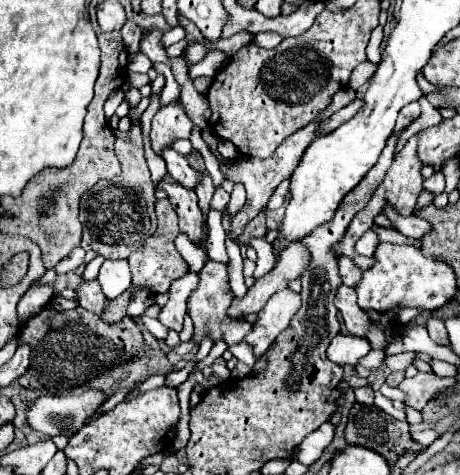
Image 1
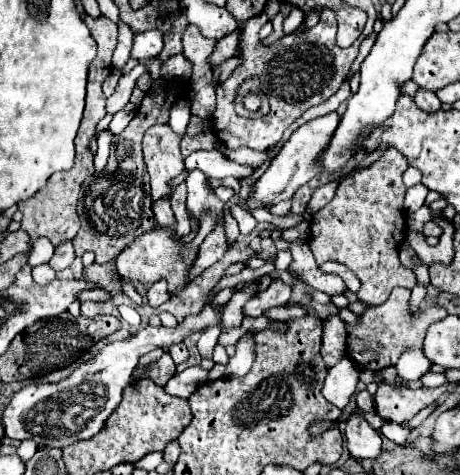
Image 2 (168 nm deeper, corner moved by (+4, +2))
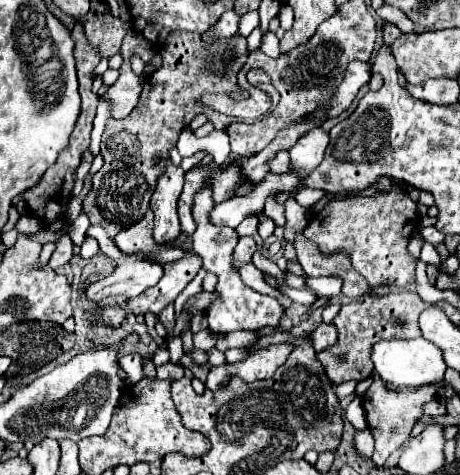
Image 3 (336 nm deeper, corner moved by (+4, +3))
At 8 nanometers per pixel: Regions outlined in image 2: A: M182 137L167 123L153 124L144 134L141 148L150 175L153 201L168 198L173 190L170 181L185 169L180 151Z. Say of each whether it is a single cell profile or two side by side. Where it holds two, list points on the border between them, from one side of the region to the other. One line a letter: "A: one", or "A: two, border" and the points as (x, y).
A: one

